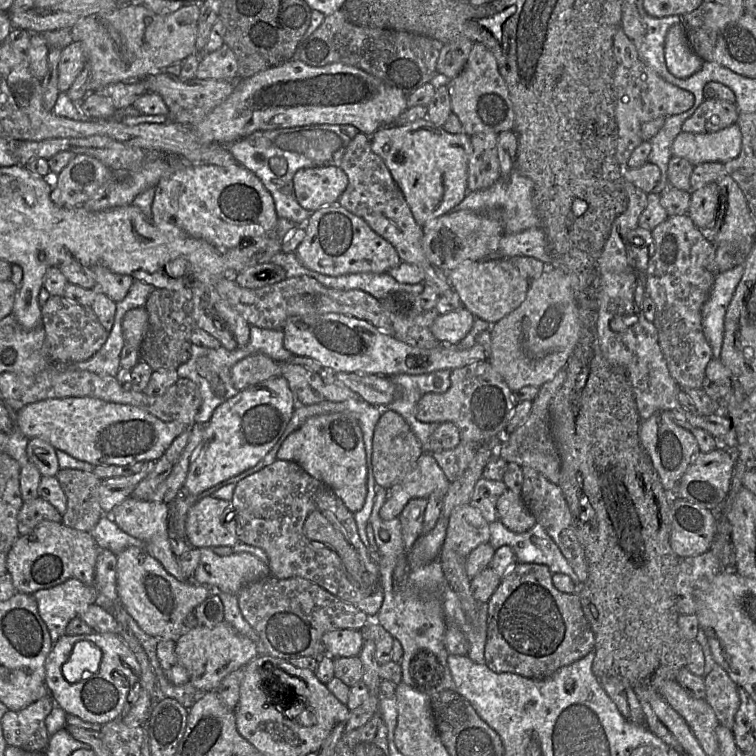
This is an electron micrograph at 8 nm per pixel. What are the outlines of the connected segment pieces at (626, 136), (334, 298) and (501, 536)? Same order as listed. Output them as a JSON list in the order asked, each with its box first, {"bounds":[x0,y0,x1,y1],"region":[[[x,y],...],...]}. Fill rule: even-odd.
[{"bounds":[613,28,695,168],"region":[[[620,28],[613,38],[613,52],[615,57],[613,91],[618,125],[616,158],[618,163],[625,168],[633,150],[644,142],[641,136],[642,124],[685,112],[693,106],[695,98],[691,92],[667,82],[647,66],[639,58],[634,41]]]},{"bounds":[215,275,442,349],"region":[[[224,275],[216,280],[215,289],[220,297],[240,313],[249,325],[260,328],[280,330],[293,316],[339,313],[366,320],[384,333],[412,346],[433,349],[442,344],[431,331],[431,326],[439,315],[435,308],[416,316],[399,316],[389,311],[378,299],[365,291],[328,288],[307,275],[286,278],[254,289],[241,287],[232,276]]]},{"bounds":[489,520,583,596],"region":[[[498,520],[489,523],[489,528],[490,544],[494,550],[501,546],[510,546],[515,553],[517,562],[544,564],[552,574],[568,575],[576,584],[579,596],[583,583],[579,581],[577,574],[559,547],[539,523],[536,522],[531,529],[523,533],[510,531]]]}]

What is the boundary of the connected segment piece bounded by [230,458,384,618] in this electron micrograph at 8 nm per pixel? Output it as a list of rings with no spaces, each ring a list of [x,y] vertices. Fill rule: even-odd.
[[[276,458],[269,465],[238,481],[230,504],[234,509],[232,521],[235,525],[235,536],[240,542],[265,551],[270,575],[277,578],[305,578],[353,604],[370,618],[376,616],[384,600],[383,590],[362,590],[348,575],[341,558],[332,547],[321,541],[310,540],[303,532],[303,524],[308,514],[314,510],[320,511],[359,555],[369,574],[369,586],[378,581],[378,565],[360,539],[354,513],[329,486],[310,476],[297,463]]]

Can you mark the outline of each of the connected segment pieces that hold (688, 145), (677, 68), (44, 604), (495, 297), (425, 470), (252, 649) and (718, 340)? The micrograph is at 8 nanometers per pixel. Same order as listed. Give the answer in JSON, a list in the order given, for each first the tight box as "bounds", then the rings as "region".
[{"bounds":[672,124,741,166],"region":[[[736,124],[712,133],[681,132],[672,143],[672,155],[686,159],[694,166],[705,162],[726,163],[739,155],[741,144],[741,130]]]},{"bounds":[665,23,704,78],"region":[[[682,23],[673,25],[665,39],[667,68],[677,78],[688,78],[699,71],[704,61],[692,50]]]},{"bounds":[34,578,98,643],"region":[[[76,578],[47,589],[34,592],[38,611],[45,622],[52,642],[55,643],[66,634],[67,624],[84,612],[88,606],[96,603],[98,591]]]},{"bounds":[445,259,530,324],"region":[[[509,259],[469,260],[445,273],[463,306],[475,317],[491,324],[495,324],[521,305],[526,298],[530,283]]]},{"bounds":[379,452,450,520],"region":[[[425,452],[412,472],[388,490],[387,500],[379,512],[380,518],[390,520],[398,517],[411,499],[427,499],[433,493],[445,495],[450,483],[433,455]]]},{"bounds":[175,621,259,692],"region":[[[223,621],[214,627],[199,626],[186,631],[176,641],[175,655],[177,663],[188,671],[189,682],[197,690],[208,692],[216,690],[226,676],[244,667],[259,653],[254,641]]]},{"bounds":[702,264,744,359],"region":[[[741,264],[716,275],[709,296],[702,306],[702,329],[714,359],[720,358],[725,315],[743,273],[744,264]]]}]

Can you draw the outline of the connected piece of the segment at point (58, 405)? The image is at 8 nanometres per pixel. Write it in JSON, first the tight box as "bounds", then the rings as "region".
{"bounds":[17,397,187,466],"region":[[[94,397],[51,398],[29,403],[17,411],[17,425],[27,438],[41,438],[56,450],[93,466],[156,461],[187,428],[180,422],[165,422],[138,407]]]}

